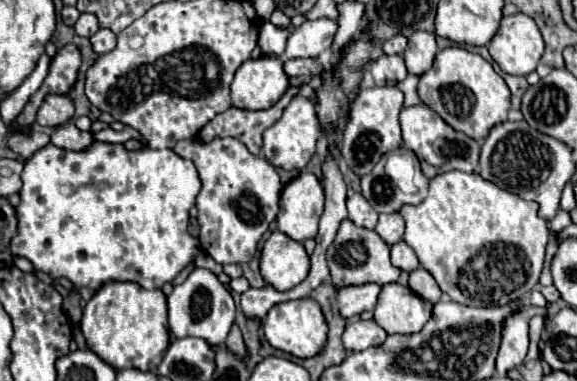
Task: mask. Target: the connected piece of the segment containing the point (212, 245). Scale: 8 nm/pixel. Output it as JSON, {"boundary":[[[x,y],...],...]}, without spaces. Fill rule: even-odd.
{"boundary":[[[193,136],[179,140],[173,150],[181,158],[193,160],[203,184],[195,204],[199,212],[197,222],[201,228],[201,248],[219,264],[251,262],[257,242],[279,212],[283,184],[275,166],[271,166],[267,158],[251,154],[237,138],[213,138],[211,142],[203,142]]]}

